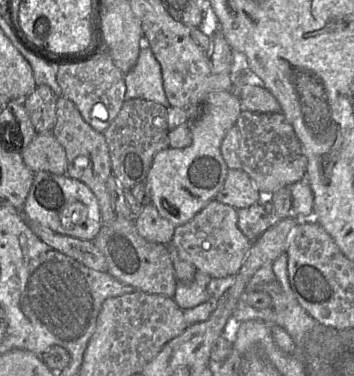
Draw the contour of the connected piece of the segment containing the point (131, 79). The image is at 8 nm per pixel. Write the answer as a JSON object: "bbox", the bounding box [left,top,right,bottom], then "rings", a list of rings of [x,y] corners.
{"bbox":[124,39,170,108],"rings":[[[146,39],[141,40],[141,49],[135,66],[124,74],[125,101],[140,98],[157,102],[165,108],[170,104],[163,88],[161,66]]]}

